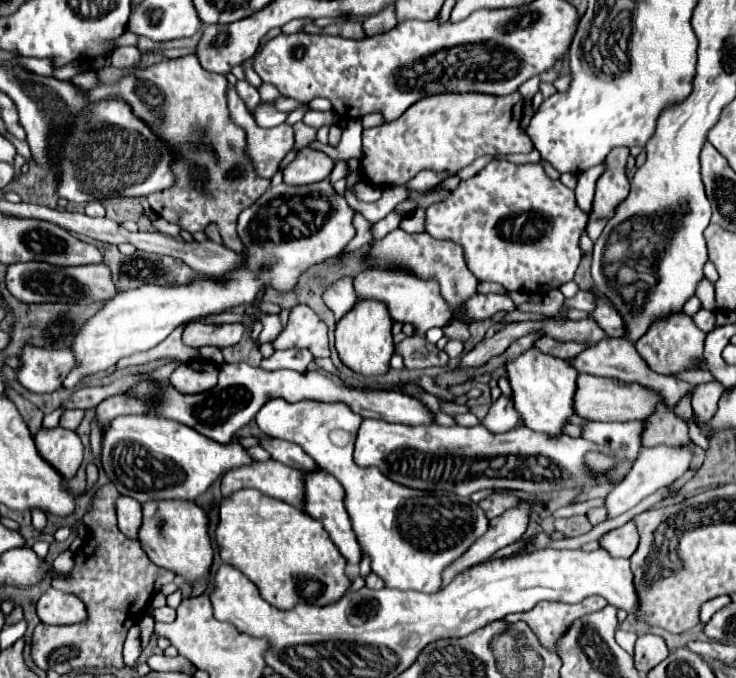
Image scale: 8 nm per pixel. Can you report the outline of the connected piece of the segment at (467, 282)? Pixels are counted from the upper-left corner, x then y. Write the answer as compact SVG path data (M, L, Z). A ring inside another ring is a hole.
M402 228L392 230L382 240L374 240L370 244L370 252L366 256L368 268L382 268L382 270L406 270L414 272L414 276L422 280L436 280L440 286L440 294L446 300L446 304L452 308L452 314L458 316L460 308L478 294L478 280L474 274L466 268L462 248L450 240L436 240L426 232L420 234L408 234Z

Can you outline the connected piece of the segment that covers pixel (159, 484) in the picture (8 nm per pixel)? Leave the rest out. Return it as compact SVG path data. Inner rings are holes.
M118 416L112 420L108 430L104 432L102 440L102 466L108 474L110 482L122 492L124 496L130 496L138 500L140 504L150 500L196 500L200 494L204 494L216 478L226 474L228 470L248 466L256 462L248 450L238 442L220 444L216 440L208 440L194 428L186 428L184 424L178 424L174 420L166 418L150 418L150 416Z

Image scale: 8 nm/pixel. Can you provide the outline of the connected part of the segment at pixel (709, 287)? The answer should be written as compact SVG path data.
M704 276L698 286L696 286L696 296L700 298L700 302L704 304L704 308L714 310L714 284Z

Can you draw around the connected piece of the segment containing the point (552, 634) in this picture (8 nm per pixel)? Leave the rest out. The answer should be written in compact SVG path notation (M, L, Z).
M588 596L578 604L562 604L562 602L540 602L530 612L506 616L504 622L526 622L532 632L538 636L542 646L550 652L558 652L558 640L566 636L574 620L598 612L608 602L600 596Z

